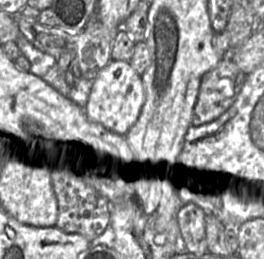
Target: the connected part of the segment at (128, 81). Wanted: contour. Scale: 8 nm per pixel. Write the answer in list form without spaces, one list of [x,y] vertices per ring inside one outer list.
[[[110,61],[92,82],[85,106],[85,114],[94,123],[117,134],[128,134],[141,113],[145,100],[144,84],[141,76],[130,62]]]

